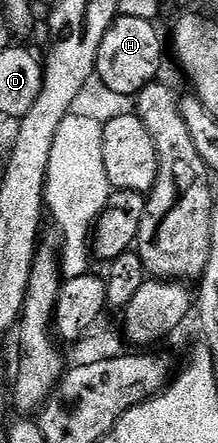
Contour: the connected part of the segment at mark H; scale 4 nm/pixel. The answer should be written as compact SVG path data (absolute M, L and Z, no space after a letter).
M117 16L108 27L100 43L98 58L94 64L96 76L103 81L109 91L117 95L137 98L138 92L159 80L162 69L162 37L158 34L157 24L148 19L132 19Z

